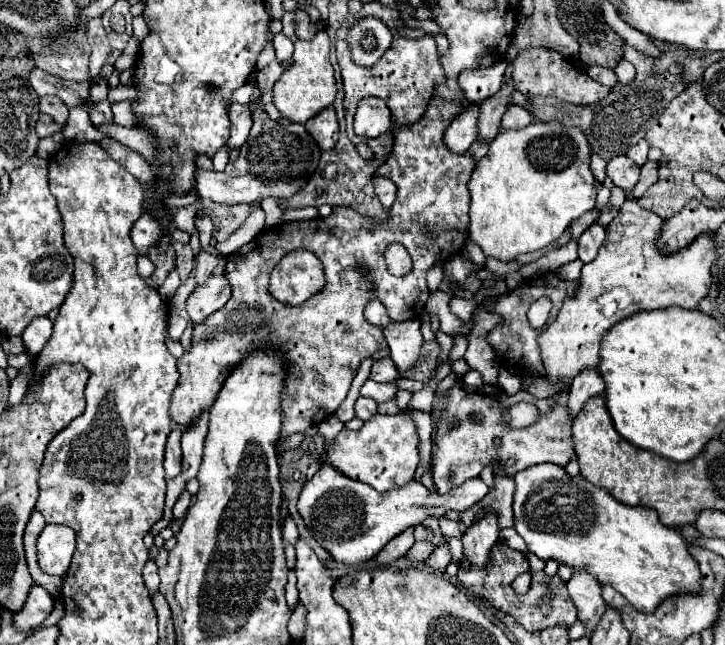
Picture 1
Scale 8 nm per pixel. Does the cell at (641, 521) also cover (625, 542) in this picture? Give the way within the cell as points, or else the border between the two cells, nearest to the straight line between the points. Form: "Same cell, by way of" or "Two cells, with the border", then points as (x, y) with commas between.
Same cell, by way of (630, 544)

